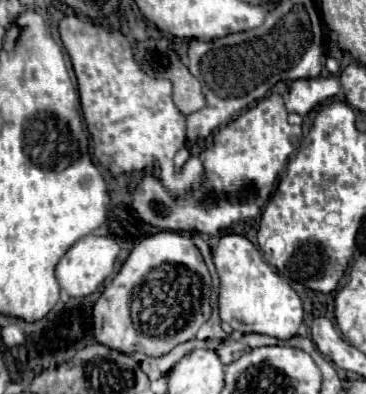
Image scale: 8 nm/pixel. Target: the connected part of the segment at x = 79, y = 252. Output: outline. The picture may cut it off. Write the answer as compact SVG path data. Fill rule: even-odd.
M91 234L91 236L81 238L79 242L75 242L71 246L71 250L59 260L59 264L55 268L55 274L57 274L57 280L59 280L61 288L69 296L93 294L103 284L103 280L113 272L119 250L121 250L119 244L109 236L93 236Z

